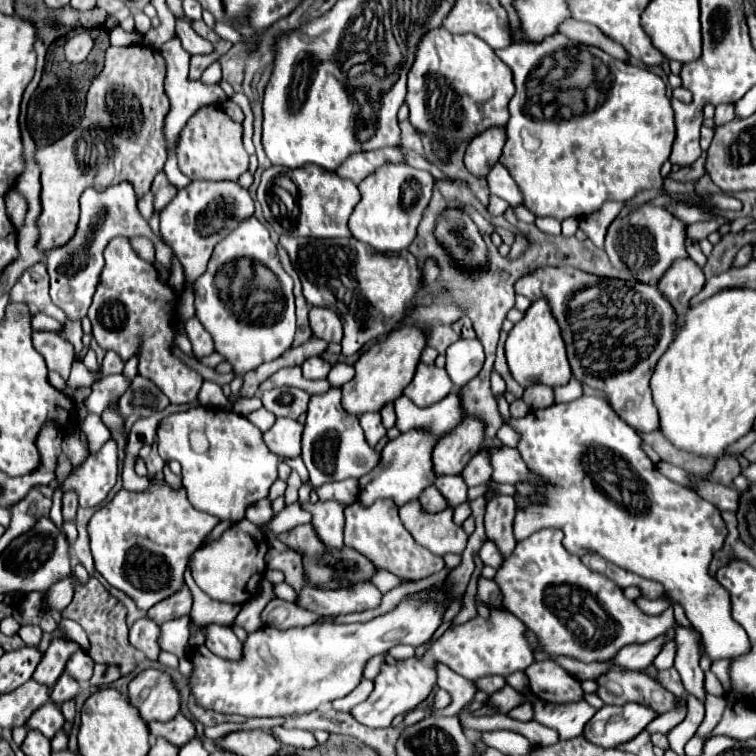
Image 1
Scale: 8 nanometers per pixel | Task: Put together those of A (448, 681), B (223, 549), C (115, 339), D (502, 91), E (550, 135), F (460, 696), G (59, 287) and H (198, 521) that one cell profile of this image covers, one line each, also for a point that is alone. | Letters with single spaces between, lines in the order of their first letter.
A F
B
C
D
E
G
H

